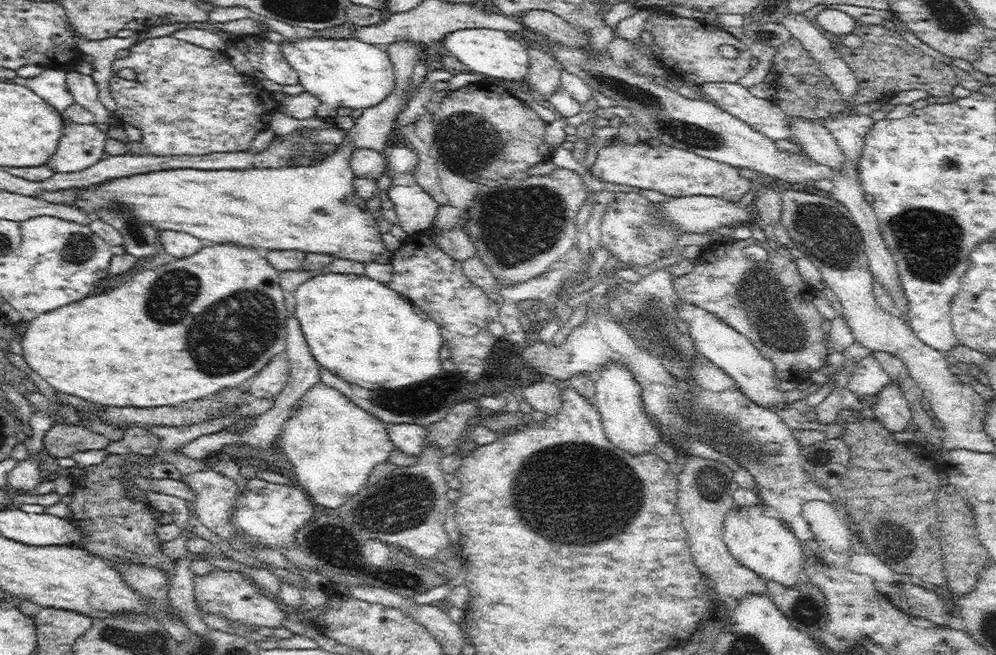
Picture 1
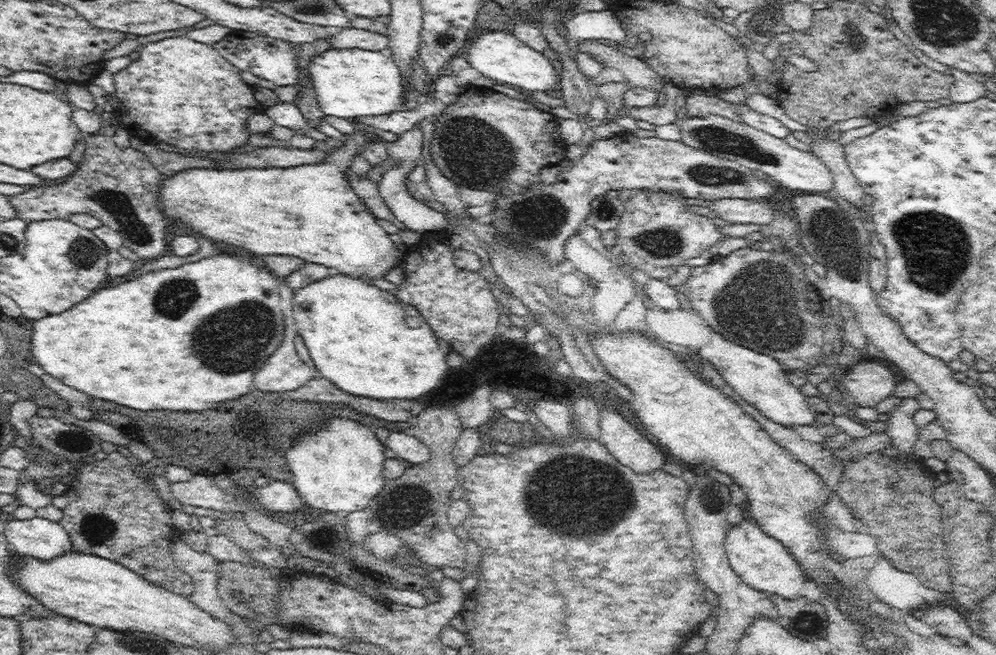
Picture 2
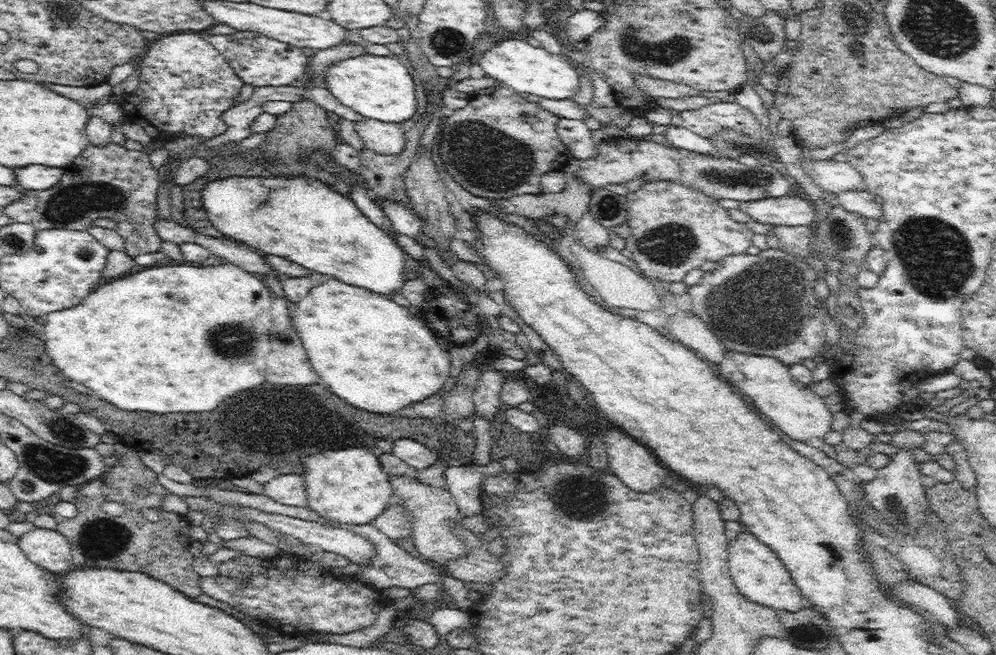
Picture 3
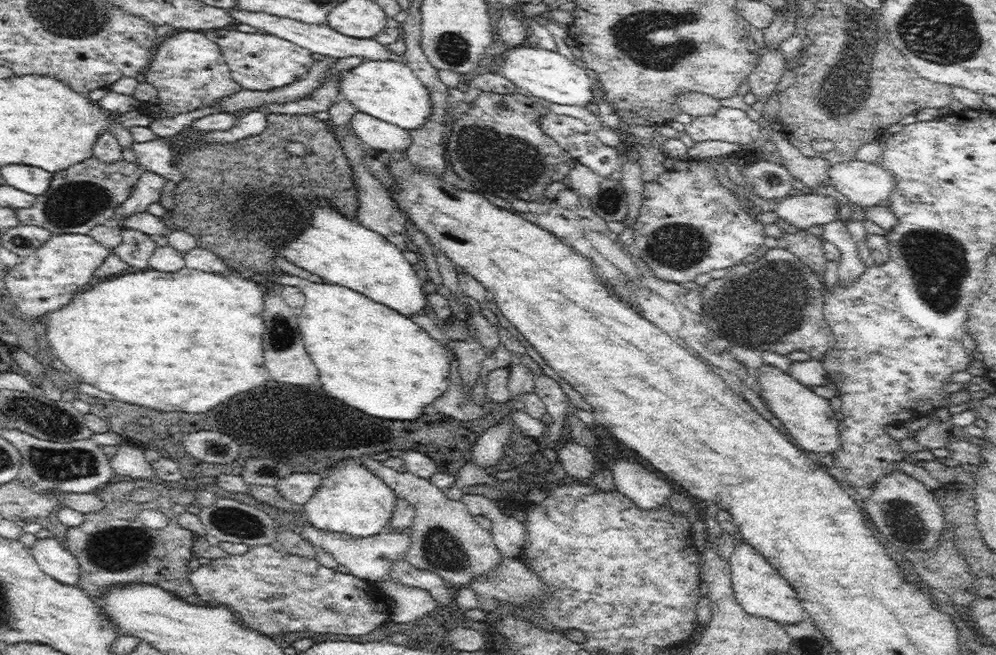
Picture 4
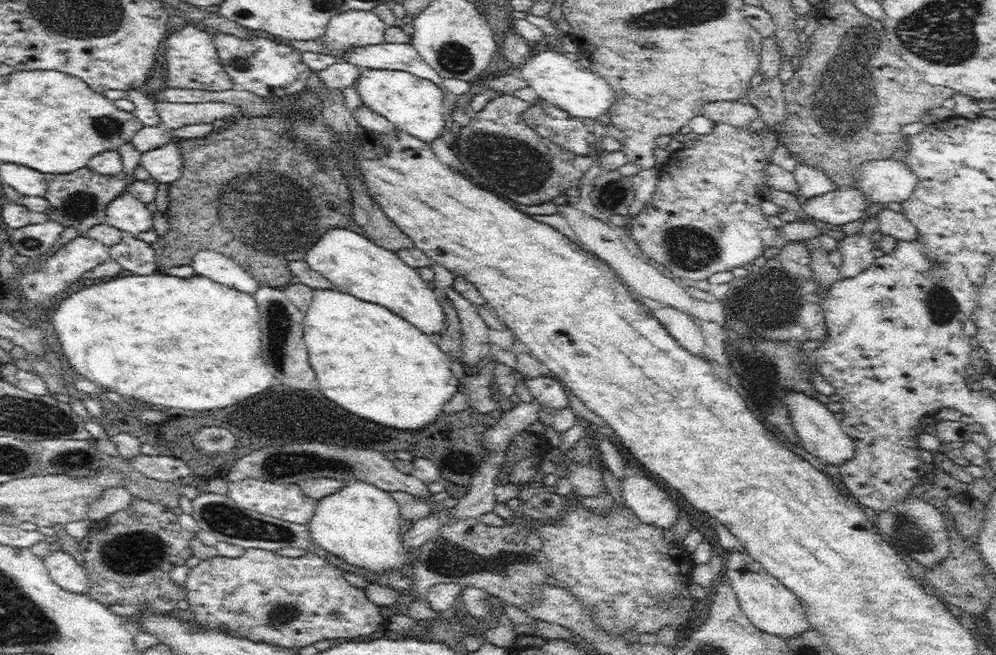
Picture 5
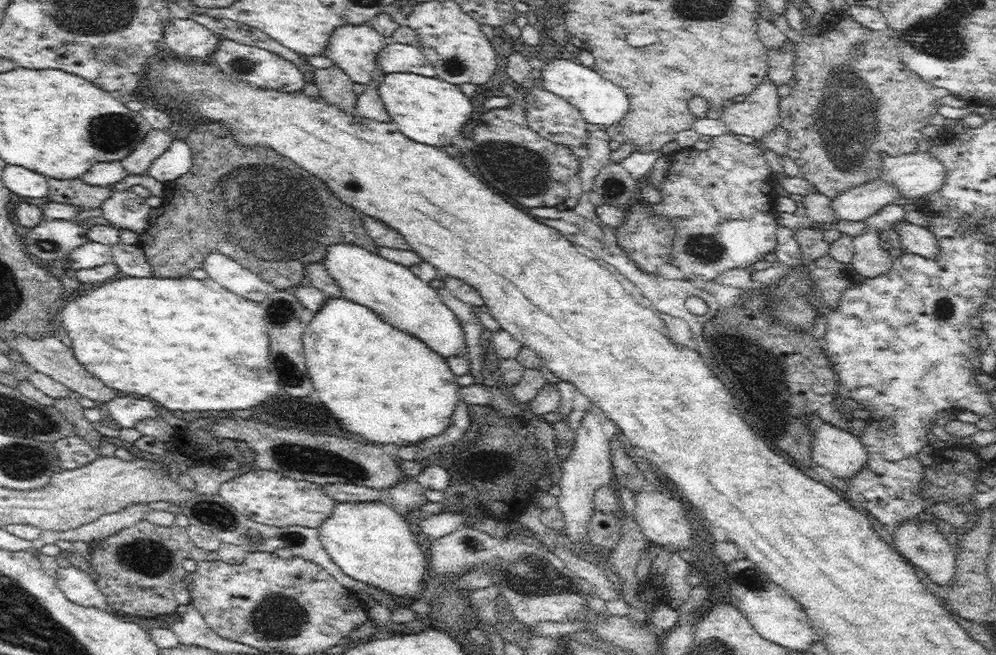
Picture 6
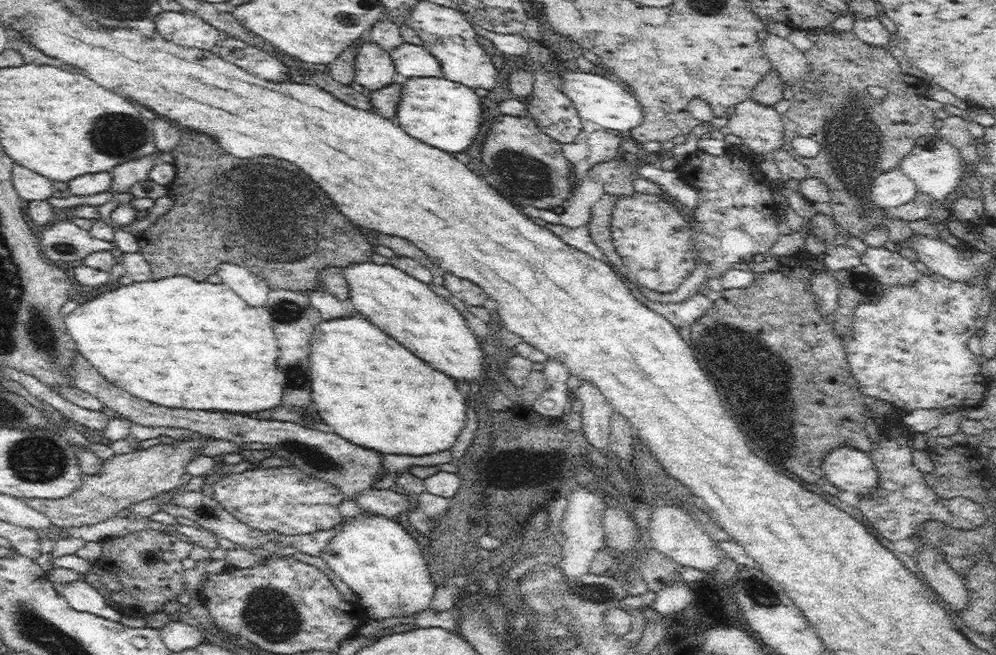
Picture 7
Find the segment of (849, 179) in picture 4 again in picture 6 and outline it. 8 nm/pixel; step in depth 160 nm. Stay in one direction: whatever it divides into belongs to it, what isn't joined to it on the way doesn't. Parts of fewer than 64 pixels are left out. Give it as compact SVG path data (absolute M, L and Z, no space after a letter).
M928 149L923 153L887 156L883 159L880 177L893 184L902 197L914 200L934 194L944 184L945 166Z

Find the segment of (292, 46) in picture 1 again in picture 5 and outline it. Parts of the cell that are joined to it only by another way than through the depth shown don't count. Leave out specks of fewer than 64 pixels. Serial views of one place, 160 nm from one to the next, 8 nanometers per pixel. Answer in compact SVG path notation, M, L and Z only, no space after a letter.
M363 69L355 87L362 103L385 116L396 125L396 129L405 130L427 143L447 137L444 129L448 117L444 109L444 92L435 82L405 70Z

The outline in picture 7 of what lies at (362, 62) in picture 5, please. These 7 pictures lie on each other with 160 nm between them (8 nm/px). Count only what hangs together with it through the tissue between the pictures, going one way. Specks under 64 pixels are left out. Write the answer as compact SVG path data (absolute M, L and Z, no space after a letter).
M402 43L392 50L391 57L395 72L406 78L442 76L438 59L430 54L423 45Z

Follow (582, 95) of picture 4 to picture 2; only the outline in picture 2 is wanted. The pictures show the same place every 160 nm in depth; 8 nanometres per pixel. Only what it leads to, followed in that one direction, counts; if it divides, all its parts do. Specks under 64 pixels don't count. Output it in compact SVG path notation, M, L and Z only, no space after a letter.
M507 31L475 32L466 46L467 61L485 77L511 84L514 88L520 87L547 94L555 94L556 83L560 84L558 73L550 63L552 60Z

